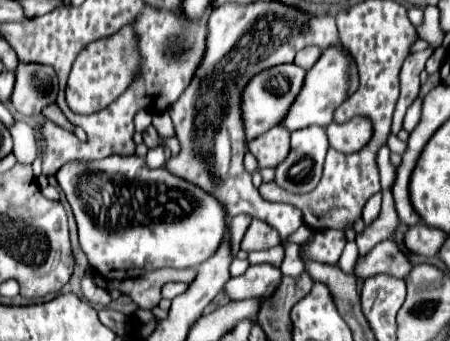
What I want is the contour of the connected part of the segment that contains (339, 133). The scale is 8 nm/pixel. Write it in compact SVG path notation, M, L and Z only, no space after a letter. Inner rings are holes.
M353 117L343 125L331 123L325 127L325 131L331 149L341 153L355 153L367 143L367 137L371 137L371 121L365 117Z

